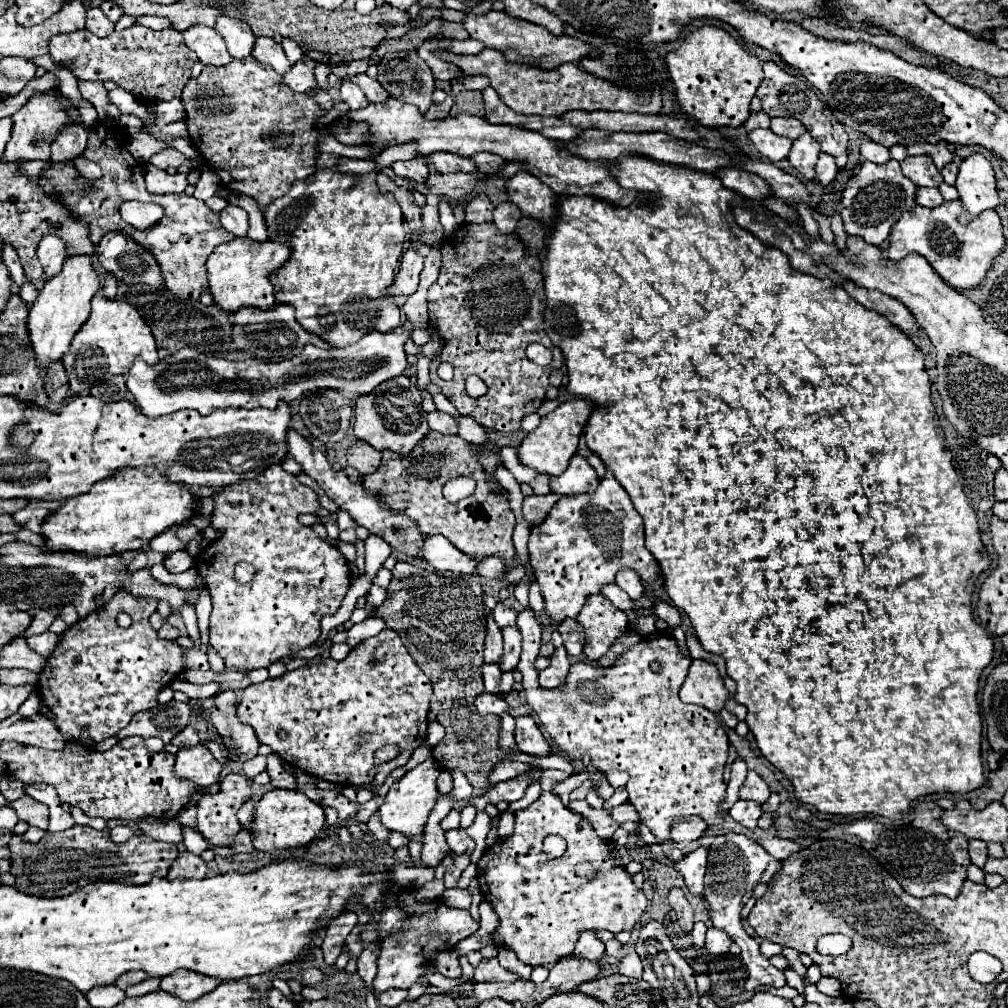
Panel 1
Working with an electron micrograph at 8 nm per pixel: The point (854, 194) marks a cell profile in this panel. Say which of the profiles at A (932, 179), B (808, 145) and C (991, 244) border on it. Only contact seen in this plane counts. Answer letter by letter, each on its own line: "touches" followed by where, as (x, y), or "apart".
A: touches (907, 177)
B: apart
C: touches (898, 219)

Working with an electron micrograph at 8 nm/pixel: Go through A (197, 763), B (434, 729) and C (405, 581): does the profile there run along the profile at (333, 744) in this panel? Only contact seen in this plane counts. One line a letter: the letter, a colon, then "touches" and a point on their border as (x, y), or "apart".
A: apart
B: touches (426, 734)
C: touches (415, 663)

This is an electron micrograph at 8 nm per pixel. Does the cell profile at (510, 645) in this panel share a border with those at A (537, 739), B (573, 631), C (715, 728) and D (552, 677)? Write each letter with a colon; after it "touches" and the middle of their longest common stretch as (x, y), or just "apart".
A: apart
B: apart
C: touches (521, 644)
D: apart

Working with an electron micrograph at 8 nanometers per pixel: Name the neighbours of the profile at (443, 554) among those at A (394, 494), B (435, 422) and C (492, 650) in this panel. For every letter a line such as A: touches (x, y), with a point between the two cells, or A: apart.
A: touches (452, 544)
B: apart
C: apart

